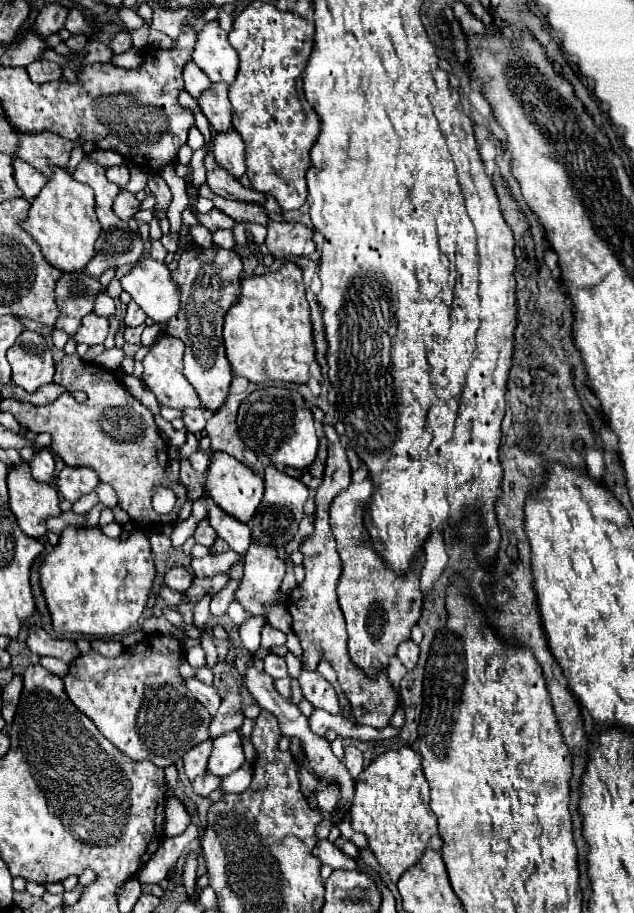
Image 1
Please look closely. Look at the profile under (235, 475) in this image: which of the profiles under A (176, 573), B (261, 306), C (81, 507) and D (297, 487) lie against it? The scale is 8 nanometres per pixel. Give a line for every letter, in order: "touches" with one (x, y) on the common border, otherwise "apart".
A: apart
B: apart
C: apart
D: touches (261, 499)

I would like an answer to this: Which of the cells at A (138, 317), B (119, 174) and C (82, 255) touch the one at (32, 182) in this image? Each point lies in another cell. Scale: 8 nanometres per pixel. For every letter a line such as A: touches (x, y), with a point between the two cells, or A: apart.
A: apart
B: apart
C: touches (40, 190)

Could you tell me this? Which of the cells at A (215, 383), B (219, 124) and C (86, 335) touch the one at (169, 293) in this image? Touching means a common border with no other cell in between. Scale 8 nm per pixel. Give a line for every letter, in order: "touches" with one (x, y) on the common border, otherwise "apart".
A: touches (178, 296)
B: apart
C: apart

